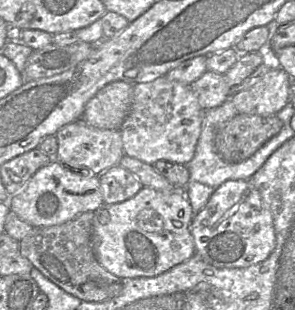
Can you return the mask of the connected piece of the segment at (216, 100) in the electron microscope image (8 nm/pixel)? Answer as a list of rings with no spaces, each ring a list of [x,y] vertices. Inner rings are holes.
[[[207,70],[190,87],[204,110],[215,108],[231,98],[224,74]]]

